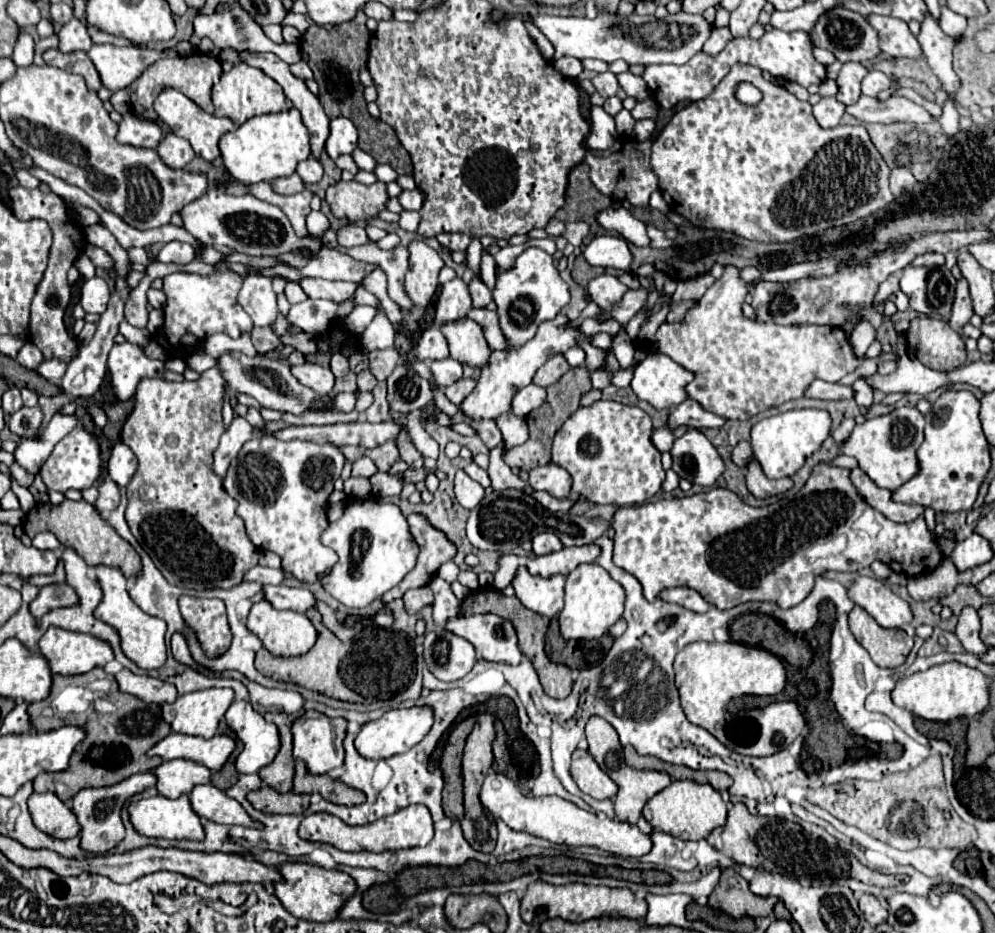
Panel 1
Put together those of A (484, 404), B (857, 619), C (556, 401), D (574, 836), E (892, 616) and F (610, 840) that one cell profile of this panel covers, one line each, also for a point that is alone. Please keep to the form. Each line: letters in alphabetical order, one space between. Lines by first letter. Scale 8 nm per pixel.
A
B
C
D F
E

